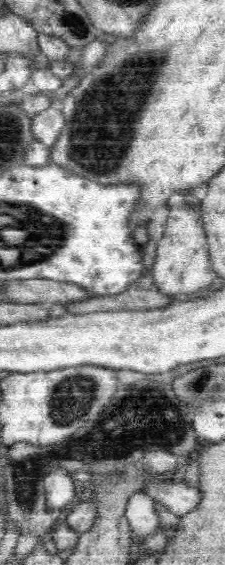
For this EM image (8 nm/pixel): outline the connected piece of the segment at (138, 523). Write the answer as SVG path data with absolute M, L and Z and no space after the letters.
M143 491L130 497L125 515L134 537L143 537L160 532L161 524L156 509L154 509L154 500Z

